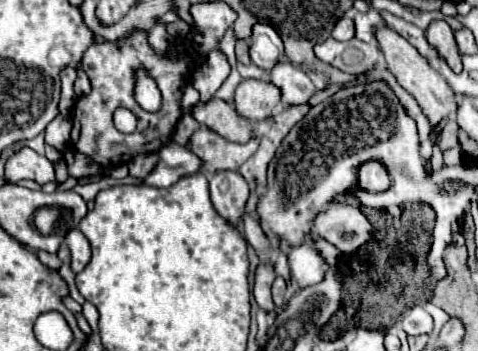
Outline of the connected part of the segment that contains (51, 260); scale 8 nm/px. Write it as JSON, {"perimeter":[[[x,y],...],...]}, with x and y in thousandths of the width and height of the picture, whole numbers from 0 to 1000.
{"perimeter":[[[79,712],[79,735],[84,735],[84,746],[88,746],[92,758],[100,758],[100,764],[109,764],[109,769],[121,769],[121,764],[130,758],[130,746],[126,746],[126,735],[121,735],[117,724],[100,724],[100,718],[92,718],[92,712]]]}

